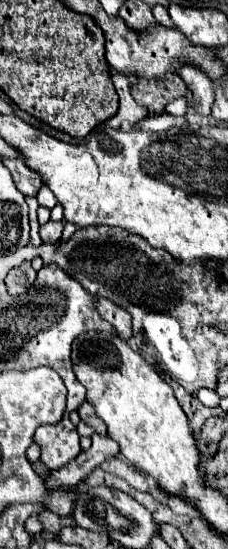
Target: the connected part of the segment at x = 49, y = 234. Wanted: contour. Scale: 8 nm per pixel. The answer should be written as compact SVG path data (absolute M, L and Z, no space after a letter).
M50 220L46 226L40 226L42 242L54 242L54 240L60 240L62 230L64 230L64 220L62 220L62 222L52 222L52 220Z

